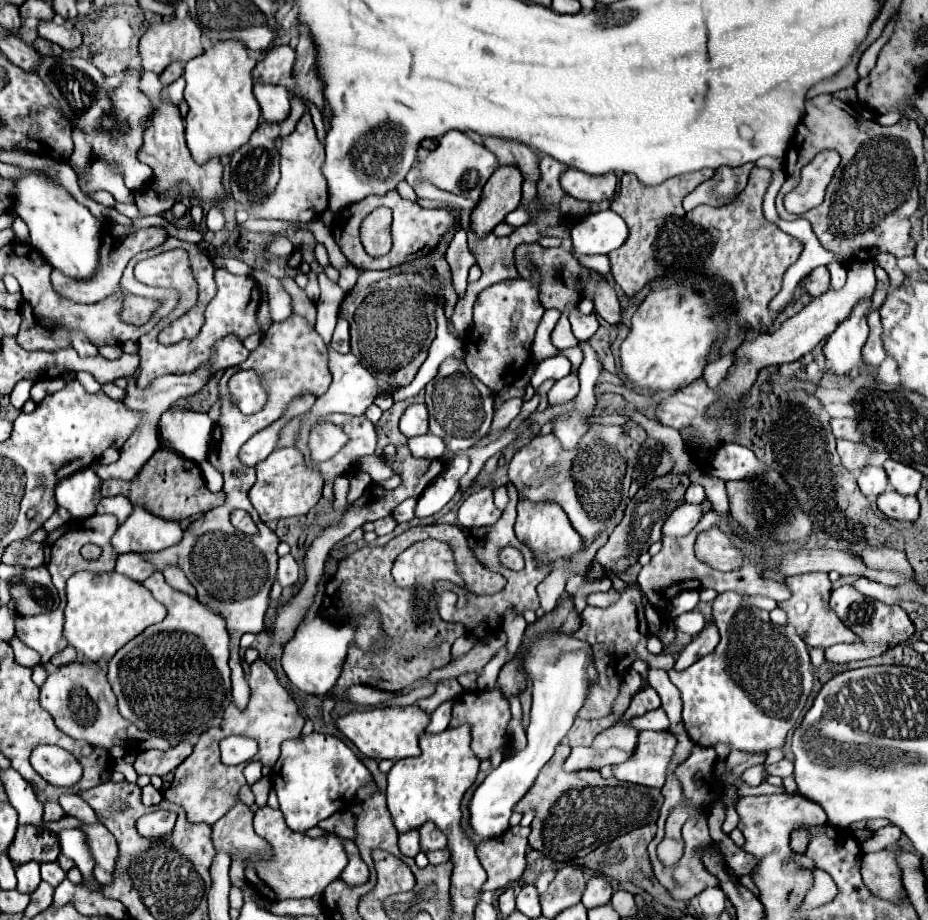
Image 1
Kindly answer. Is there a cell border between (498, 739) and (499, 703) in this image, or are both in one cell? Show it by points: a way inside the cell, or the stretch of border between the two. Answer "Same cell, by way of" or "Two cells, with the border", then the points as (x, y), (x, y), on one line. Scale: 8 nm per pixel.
Same cell, by way of (493, 742), (490, 715)

